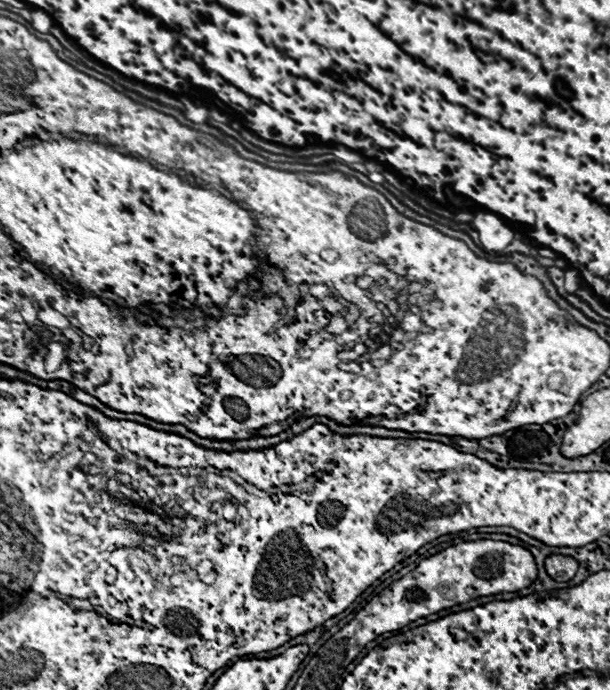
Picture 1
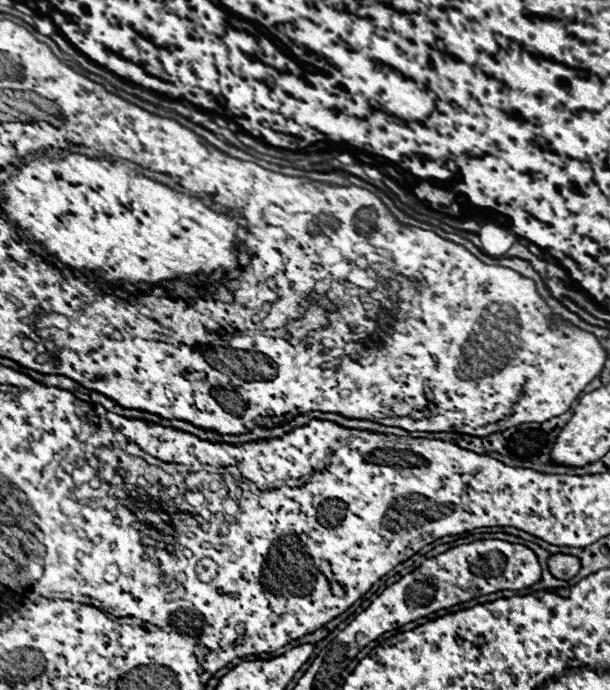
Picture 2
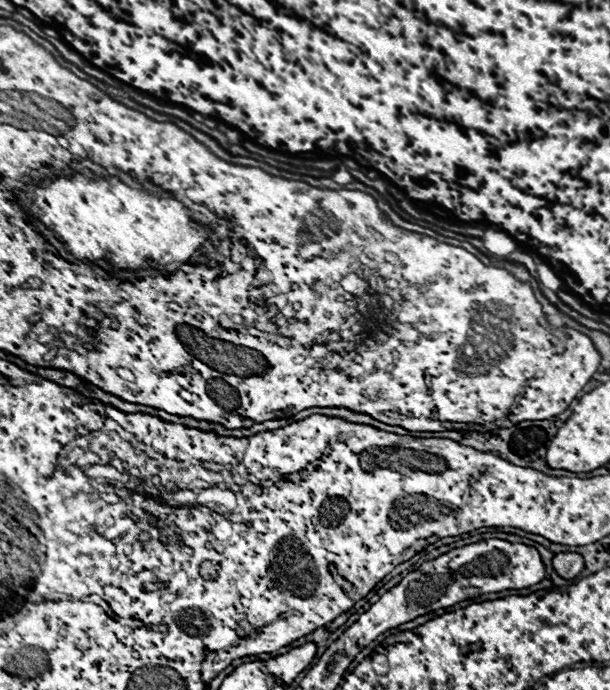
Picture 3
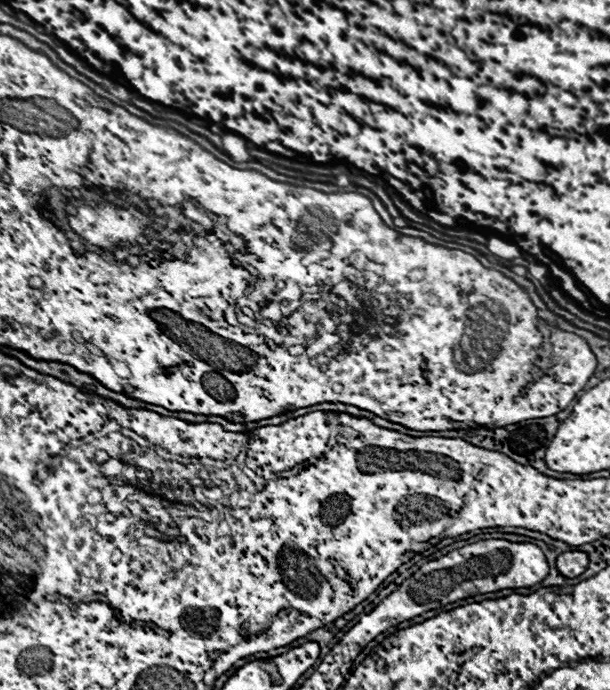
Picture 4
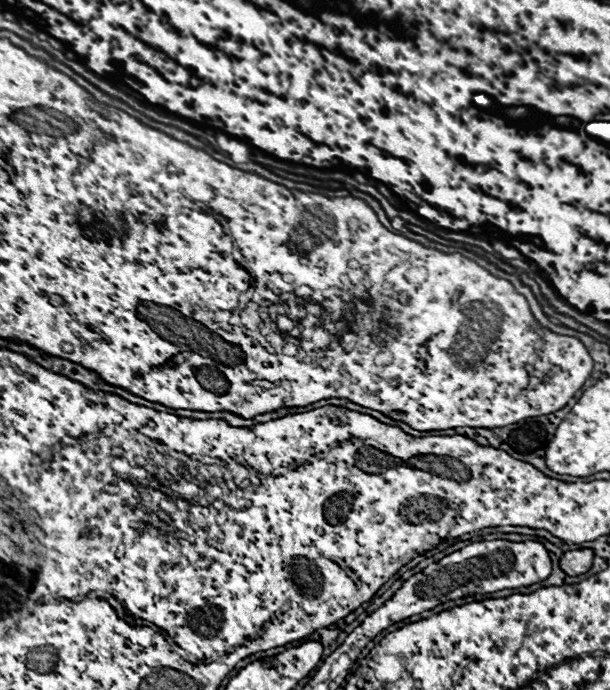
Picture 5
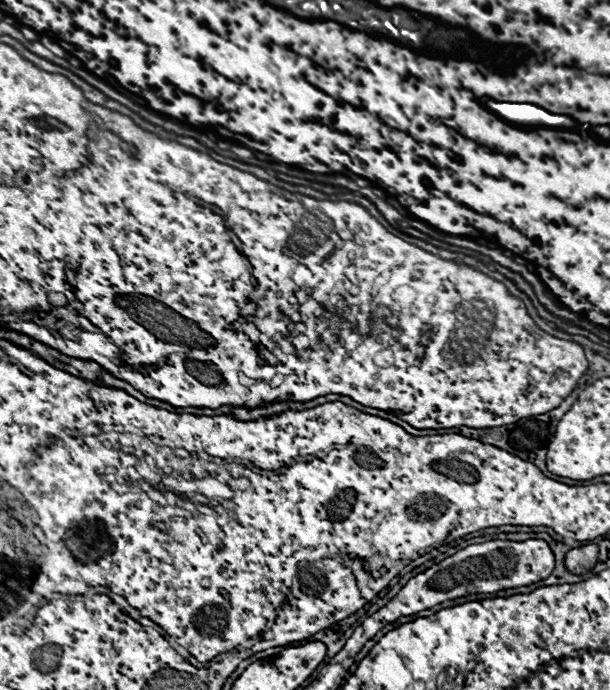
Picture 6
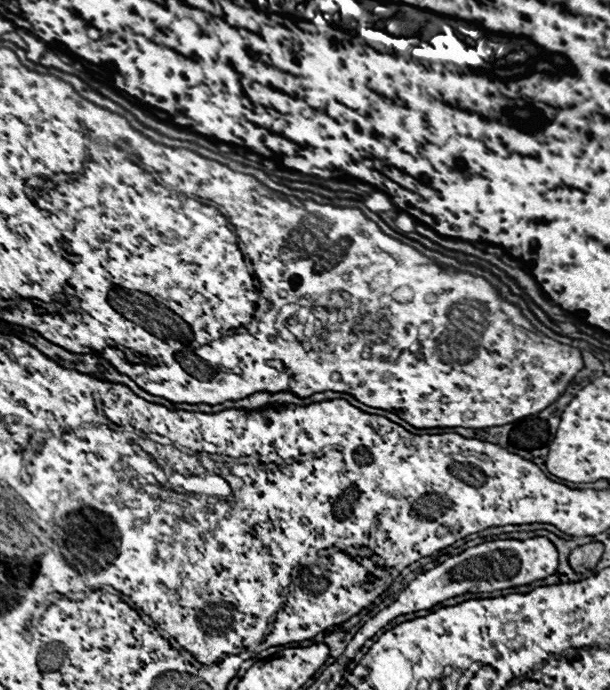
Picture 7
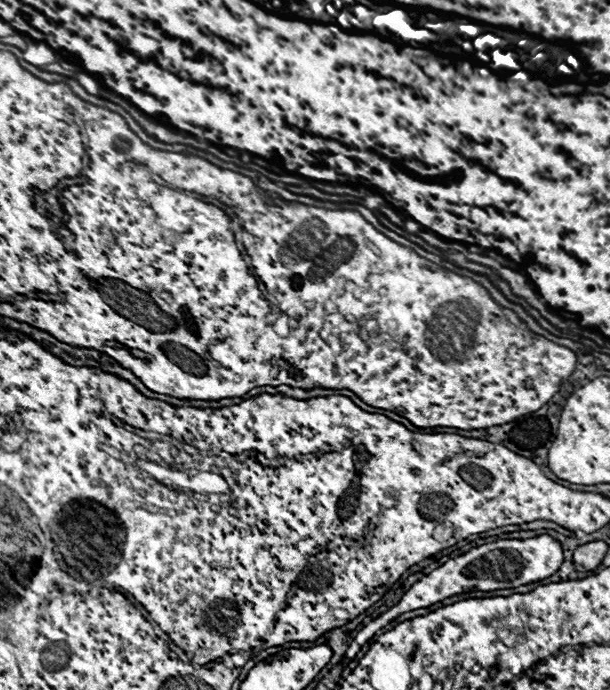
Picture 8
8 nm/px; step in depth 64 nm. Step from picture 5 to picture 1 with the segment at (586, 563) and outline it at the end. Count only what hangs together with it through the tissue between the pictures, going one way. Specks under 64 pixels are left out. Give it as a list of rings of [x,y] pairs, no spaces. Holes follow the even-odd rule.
[[[560,554],[548,556],[544,560],[544,566],[548,576],[552,576],[556,582],[568,582],[578,572],[578,560],[570,556],[560,556]]]

